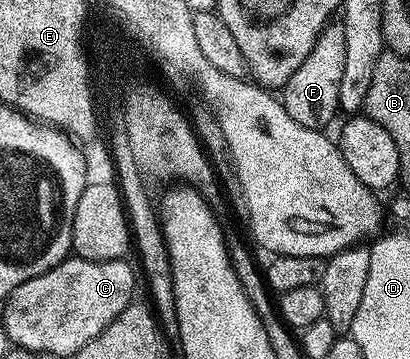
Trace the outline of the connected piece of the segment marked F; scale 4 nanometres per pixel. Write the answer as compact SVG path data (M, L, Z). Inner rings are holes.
M329 22L318 34L310 54L290 74L290 78L284 83L282 99L290 118L294 122L302 122L302 126L317 130L327 129L331 122L340 112L338 102L338 86L342 86L342 70L346 67L346 34L343 23Z

